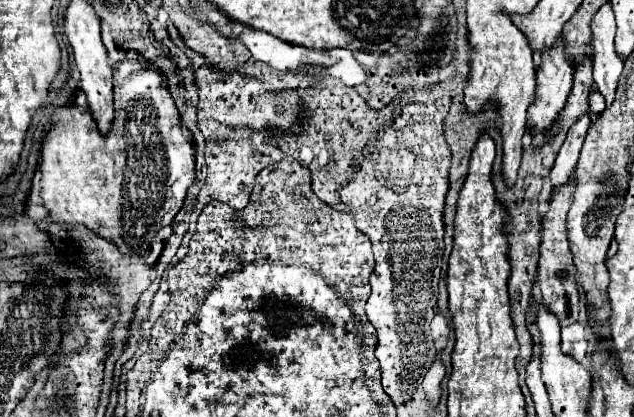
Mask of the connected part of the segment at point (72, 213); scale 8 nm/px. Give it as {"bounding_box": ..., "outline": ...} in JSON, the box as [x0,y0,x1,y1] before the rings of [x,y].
{"bounding_box":[40,59,196,255],"outline":[[[124,59],[124,61],[118,61],[116,67],[114,67],[114,121],[110,125],[110,131],[106,135],[100,133],[96,121],[92,119],[92,113],[82,113],[78,105],[70,103],[70,105],[62,105],[54,111],[54,117],[52,117],[52,127],[44,139],[44,145],[42,145],[42,165],[40,165],[40,173],[42,173],[42,181],[40,181],[40,195],[44,199],[44,207],[50,211],[52,215],[52,221],[60,223],[62,227],[66,229],[72,229],[74,225],[86,225],[88,229],[92,229],[94,233],[98,233],[100,237],[116,243],[120,247],[122,253],[126,255],[132,255],[132,253],[144,253],[150,243],[152,243],[152,237],[154,233],[162,227],[162,225],[170,225],[174,221],[174,215],[178,213],[178,209],[182,207],[182,201],[184,201],[184,195],[186,195],[186,189],[192,185],[192,181],[196,179],[194,175],[194,149],[190,145],[190,141],[182,135],[180,131],[180,113],[174,105],[174,99],[168,91],[168,85],[164,81],[164,75],[152,65],[148,63],[146,67],[138,67],[140,61],[138,59]]]}

